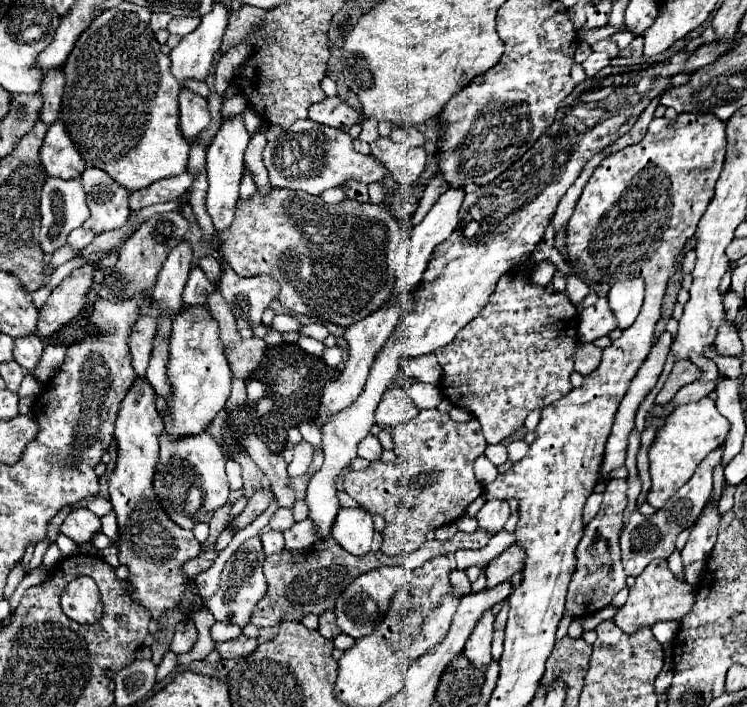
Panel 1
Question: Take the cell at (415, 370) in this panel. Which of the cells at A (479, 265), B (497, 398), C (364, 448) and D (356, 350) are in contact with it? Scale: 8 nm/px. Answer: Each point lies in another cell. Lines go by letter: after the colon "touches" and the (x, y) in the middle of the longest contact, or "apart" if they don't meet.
A: touches (414, 356)
B: touches (440, 367)
C: apart
D: apart

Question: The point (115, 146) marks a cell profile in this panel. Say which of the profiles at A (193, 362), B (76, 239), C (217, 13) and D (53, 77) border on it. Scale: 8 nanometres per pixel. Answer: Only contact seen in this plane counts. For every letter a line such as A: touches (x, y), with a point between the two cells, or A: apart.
A: apart
B: apart
C: touches (172, 73)
D: touches (63, 91)

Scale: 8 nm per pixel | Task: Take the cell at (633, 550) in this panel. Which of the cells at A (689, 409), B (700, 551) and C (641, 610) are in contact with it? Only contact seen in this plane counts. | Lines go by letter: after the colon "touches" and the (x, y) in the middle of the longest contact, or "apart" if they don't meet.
A: touches (691, 477)
B: touches (702, 509)
C: touches (649, 563)

